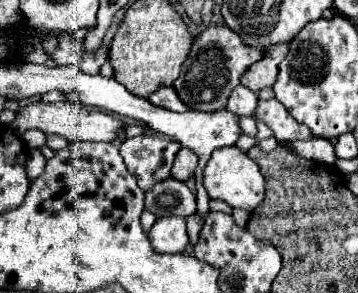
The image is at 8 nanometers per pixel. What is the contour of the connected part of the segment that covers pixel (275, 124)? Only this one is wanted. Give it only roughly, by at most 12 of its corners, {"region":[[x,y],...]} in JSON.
{"region":[[278,99],[258,103],[276,141],[308,141],[314,135],[296,123]]}

